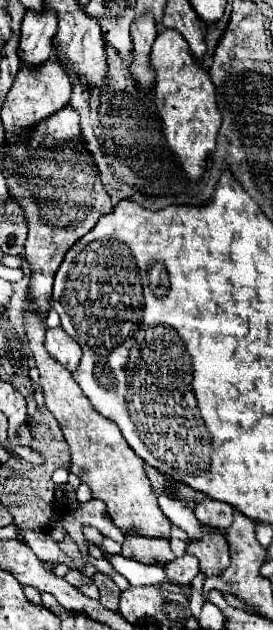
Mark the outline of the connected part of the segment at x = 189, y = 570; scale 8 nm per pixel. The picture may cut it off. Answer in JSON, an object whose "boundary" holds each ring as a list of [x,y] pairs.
{"boundary":[[[190,554],[172,560],[170,564],[166,564],[164,570],[166,570],[166,578],[168,578],[170,582],[182,584],[182,586],[184,586],[184,584],[190,584],[190,582],[196,578],[196,574],[200,572],[200,568],[198,568],[198,558],[190,556]]]}

